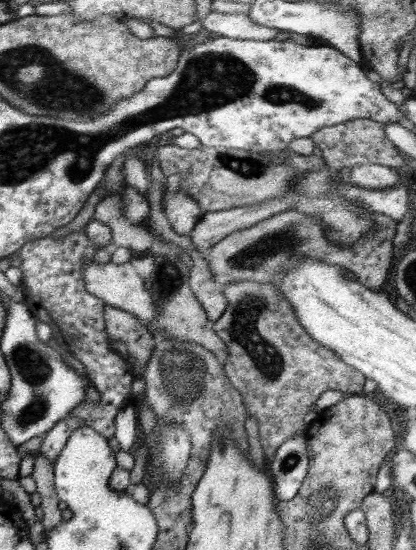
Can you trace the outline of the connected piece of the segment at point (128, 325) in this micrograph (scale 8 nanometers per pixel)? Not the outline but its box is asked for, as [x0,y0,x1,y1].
[103,304,155,370]

